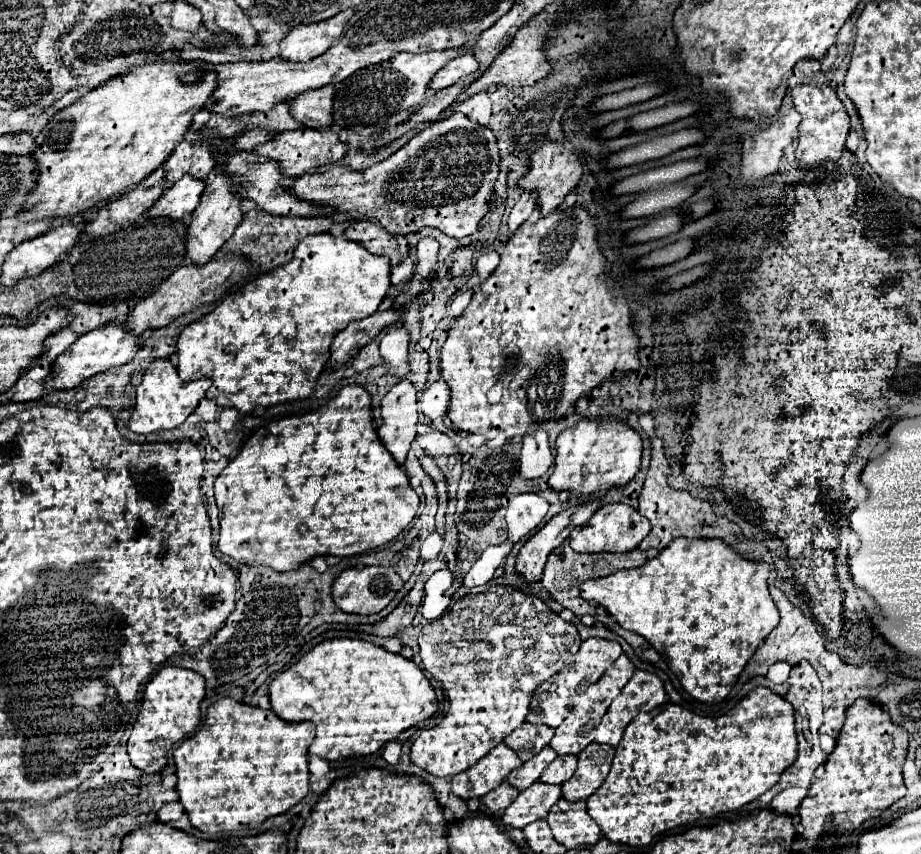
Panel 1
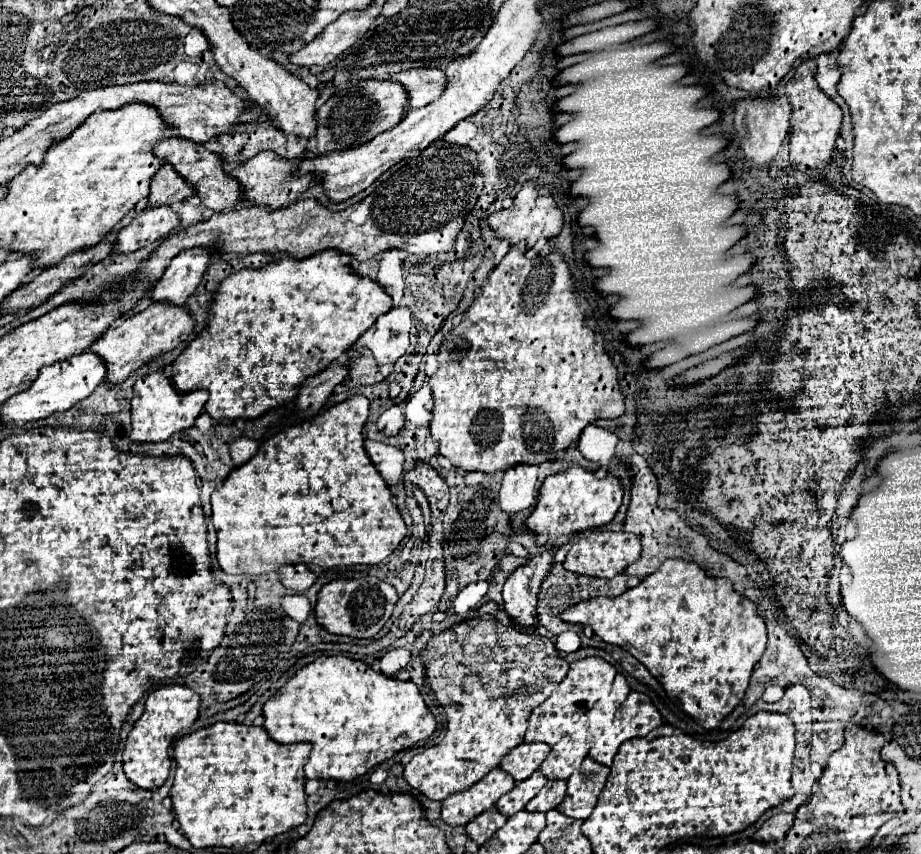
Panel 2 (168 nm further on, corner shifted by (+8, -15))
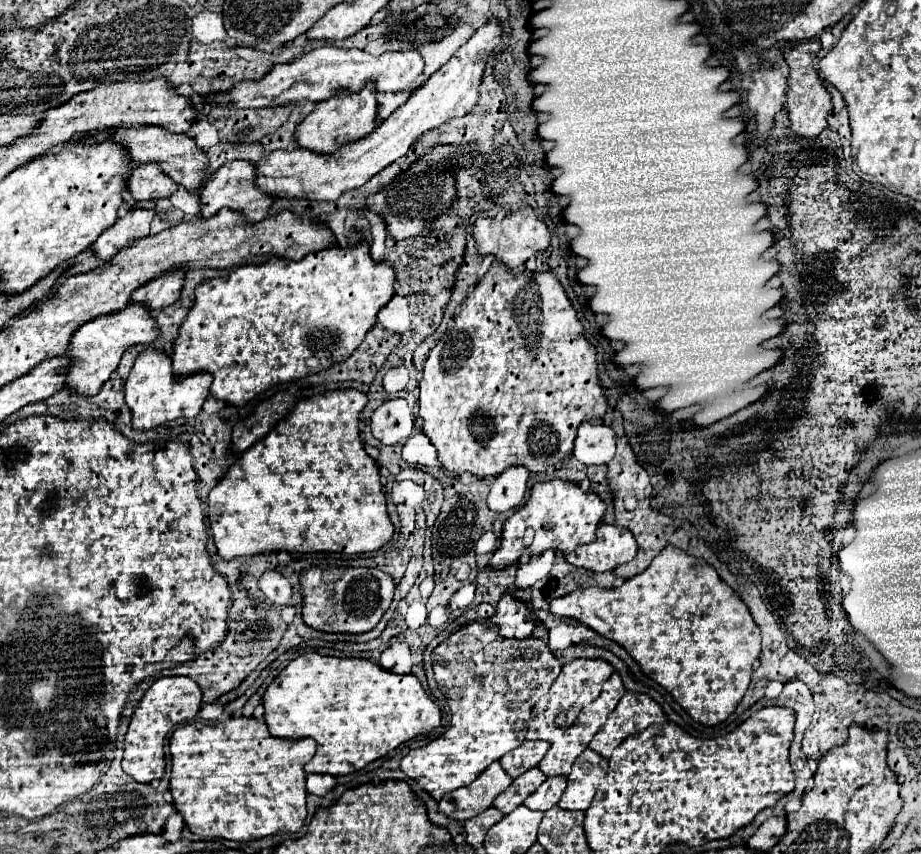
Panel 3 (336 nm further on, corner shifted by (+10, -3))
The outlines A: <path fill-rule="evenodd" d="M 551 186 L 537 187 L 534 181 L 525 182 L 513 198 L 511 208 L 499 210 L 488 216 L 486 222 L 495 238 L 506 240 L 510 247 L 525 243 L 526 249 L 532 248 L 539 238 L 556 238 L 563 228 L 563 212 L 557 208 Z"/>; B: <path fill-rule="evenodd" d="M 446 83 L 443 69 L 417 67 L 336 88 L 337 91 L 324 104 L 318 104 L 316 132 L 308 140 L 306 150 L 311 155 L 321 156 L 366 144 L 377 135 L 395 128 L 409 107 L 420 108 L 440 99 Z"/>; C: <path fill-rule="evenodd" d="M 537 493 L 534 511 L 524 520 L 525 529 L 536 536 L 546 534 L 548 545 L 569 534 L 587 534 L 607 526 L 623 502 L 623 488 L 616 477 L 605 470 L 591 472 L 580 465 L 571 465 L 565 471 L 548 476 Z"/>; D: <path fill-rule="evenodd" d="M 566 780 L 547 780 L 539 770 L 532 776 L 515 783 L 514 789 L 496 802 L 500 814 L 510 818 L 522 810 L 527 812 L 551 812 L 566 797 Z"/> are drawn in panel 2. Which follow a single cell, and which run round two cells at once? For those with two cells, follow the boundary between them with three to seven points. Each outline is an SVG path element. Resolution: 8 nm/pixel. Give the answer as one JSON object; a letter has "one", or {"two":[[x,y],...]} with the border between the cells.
{"A":"one","B":{"two":[[384,78],[396,81],[401,85],[407,94],[409,106]]},"C":"one","D":{"two":[[548,780],[525,806],[526,808]]}}

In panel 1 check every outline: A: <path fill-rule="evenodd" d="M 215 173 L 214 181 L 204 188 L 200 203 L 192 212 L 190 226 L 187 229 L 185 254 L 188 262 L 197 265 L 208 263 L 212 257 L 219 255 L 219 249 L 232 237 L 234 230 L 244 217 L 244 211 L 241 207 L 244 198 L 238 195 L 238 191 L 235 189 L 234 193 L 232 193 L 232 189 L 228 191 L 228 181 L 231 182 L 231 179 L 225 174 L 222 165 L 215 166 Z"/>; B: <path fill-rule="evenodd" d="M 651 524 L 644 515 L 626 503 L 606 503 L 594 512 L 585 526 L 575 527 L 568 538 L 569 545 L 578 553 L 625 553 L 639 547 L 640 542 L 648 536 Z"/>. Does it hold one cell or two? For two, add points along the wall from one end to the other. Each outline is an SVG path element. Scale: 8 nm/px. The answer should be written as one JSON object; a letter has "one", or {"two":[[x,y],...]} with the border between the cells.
{"A":"one","B":"one"}

